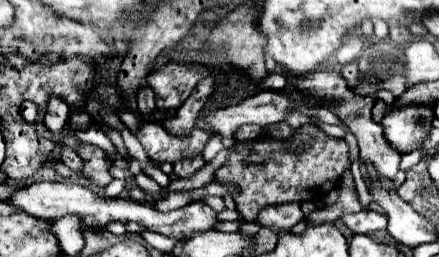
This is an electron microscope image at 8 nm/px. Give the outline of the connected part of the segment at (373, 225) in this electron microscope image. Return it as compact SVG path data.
M362 210L356 214L348 214L348 216L342 216L342 220L348 224L348 228L354 234L368 234L372 230L384 230L388 226L386 214L380 214L374 210Z

